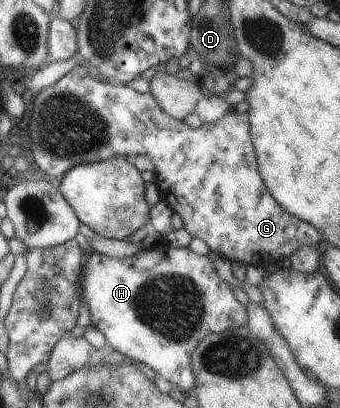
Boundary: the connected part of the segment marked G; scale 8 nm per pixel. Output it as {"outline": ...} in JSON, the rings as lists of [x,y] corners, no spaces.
{"outline":[[[76,65],[71,71],[65,73],[59,81],[43,87],[41,91],[32,96],[31,111],[27,118],[24,118],[23,125],[27,128],[27,133],[31,146],[31,157],[35,162],[35,166],[45,173],[48,178],[60,179],[66,171],[69,171],[71,167],[75,165],[81,165],[81,163],[97,163],[97,161],[105,161],[105,159],[111,159],[111,157],[117,157],[117,155],[123,155],[123,157],[129,157],[130,155],[147,155],[153,163],[153,173],[156,178],[156,186],[160,197],[164,200],[164,203],[180,216],[183,222],[183,228],[191,238],[199,238],[209,248],[211,252],[219,255],[222,258],[229,260],[230,262],[238,262],[242,265],[251,265],[255,267],[267,267],[269,264],[280,263],[282,259],[291,257],[292,251],[299,249],[299,245],[307,245],[307,247],[316,247],[317,243],[321,240],[319,233],[315,227],[311,227],[307,223],[300,221],[297,217],[291,216],[286,213],[274,200],[269,191],[265,188],[259,173],[257,172],[256,158],[253,145],[251,144],[251,135],[249,134],[249,115],[247,113],[233,113],[233,111],[226,112],[221,115],[214,123],[202,123],[197,129],[191,129],[183,121],[178,121],[173,117],[170,117],[167,113],[161,110],[161,107],[157,104],[157,101],[150,95],[150,93],[137,93],[128,84],[113,84],[97,81],[93,79],[89,73],[81,66]]]}

